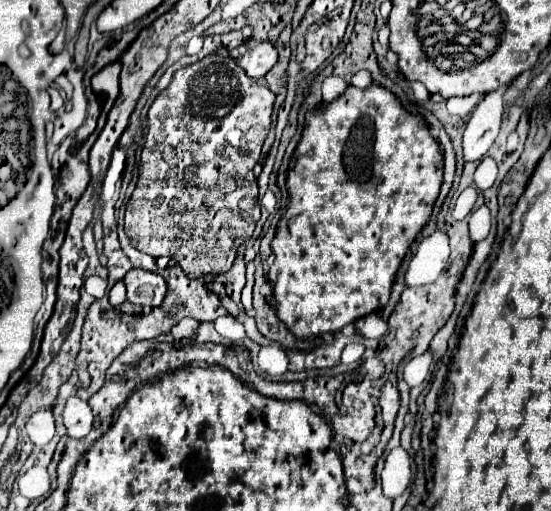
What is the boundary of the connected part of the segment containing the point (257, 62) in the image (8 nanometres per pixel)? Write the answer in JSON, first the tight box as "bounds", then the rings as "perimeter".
{"bounds":[230,39,278,79],"perimeter":[[[248,39],[240,47],[230,51],[230,57],[238,61],[238,65],[248,73],[248,77],[262,79],[278,61],[278,51],[268,41]]]}

